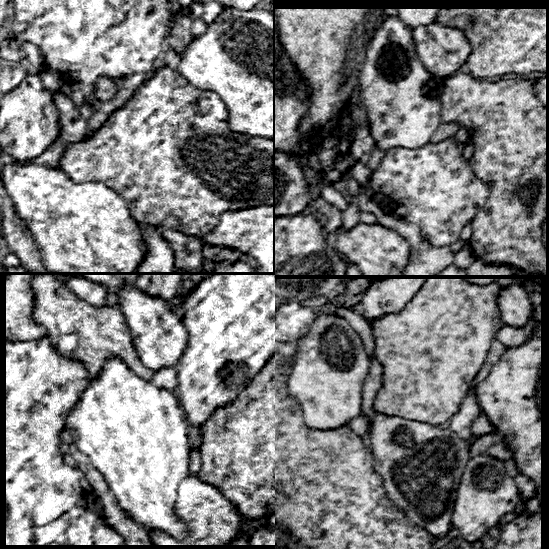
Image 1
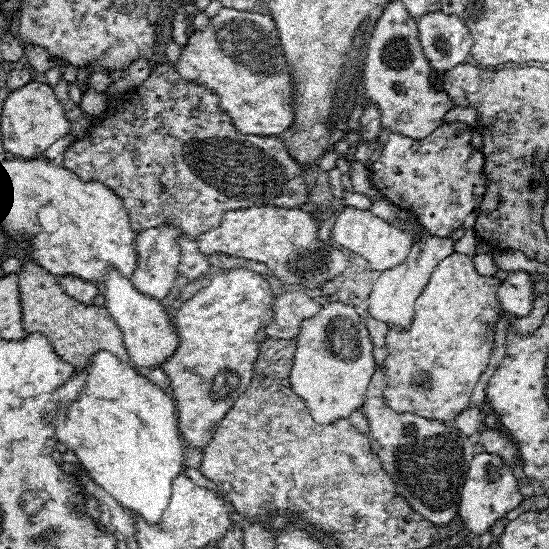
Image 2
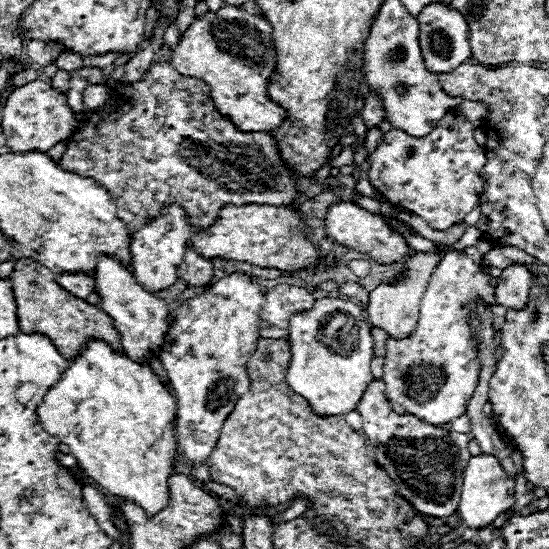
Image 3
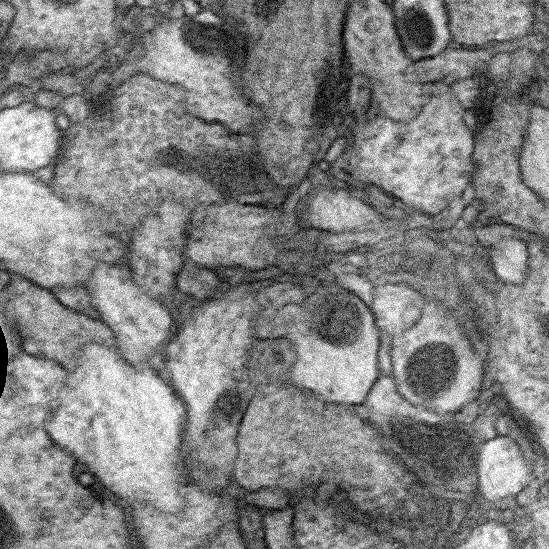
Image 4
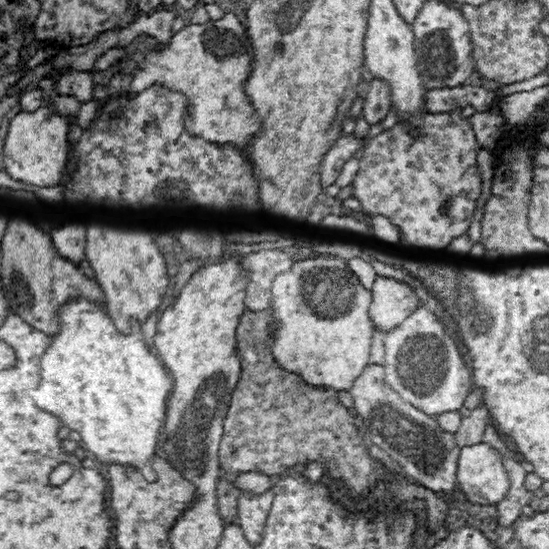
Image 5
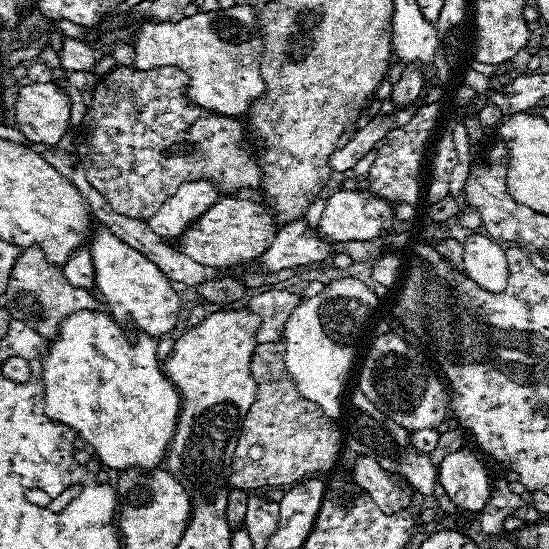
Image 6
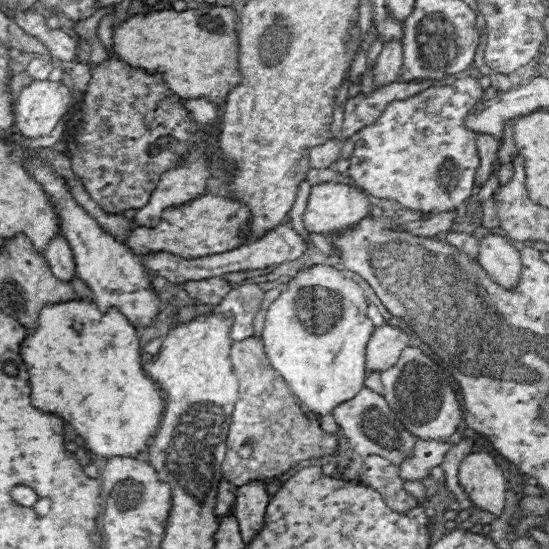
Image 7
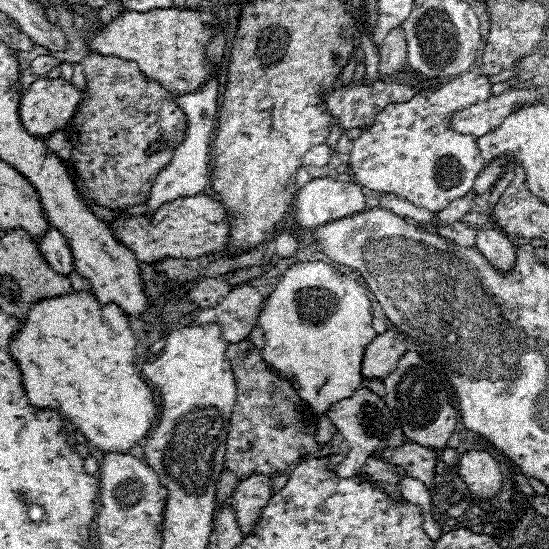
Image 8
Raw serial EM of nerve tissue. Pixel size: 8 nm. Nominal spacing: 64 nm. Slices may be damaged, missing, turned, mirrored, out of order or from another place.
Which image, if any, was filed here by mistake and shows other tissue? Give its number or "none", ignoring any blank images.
none

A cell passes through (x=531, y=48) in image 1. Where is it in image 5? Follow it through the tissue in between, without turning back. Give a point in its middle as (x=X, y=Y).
(x=507, y=45)

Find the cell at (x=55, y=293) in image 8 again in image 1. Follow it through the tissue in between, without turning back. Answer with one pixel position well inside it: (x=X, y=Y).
(x=91, y=335)

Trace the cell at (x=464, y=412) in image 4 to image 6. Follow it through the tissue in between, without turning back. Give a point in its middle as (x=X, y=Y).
(x=426, y=440)

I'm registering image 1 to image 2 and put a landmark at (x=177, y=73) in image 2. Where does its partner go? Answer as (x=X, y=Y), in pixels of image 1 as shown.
(x=175, y=70)

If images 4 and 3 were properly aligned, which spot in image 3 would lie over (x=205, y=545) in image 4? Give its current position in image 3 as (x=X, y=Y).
(x=181, y=538)

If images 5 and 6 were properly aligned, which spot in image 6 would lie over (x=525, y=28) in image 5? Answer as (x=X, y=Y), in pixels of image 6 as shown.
(x=507, y=9)

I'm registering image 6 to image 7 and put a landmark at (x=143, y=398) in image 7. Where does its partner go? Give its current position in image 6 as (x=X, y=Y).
(x=156, y=401)

